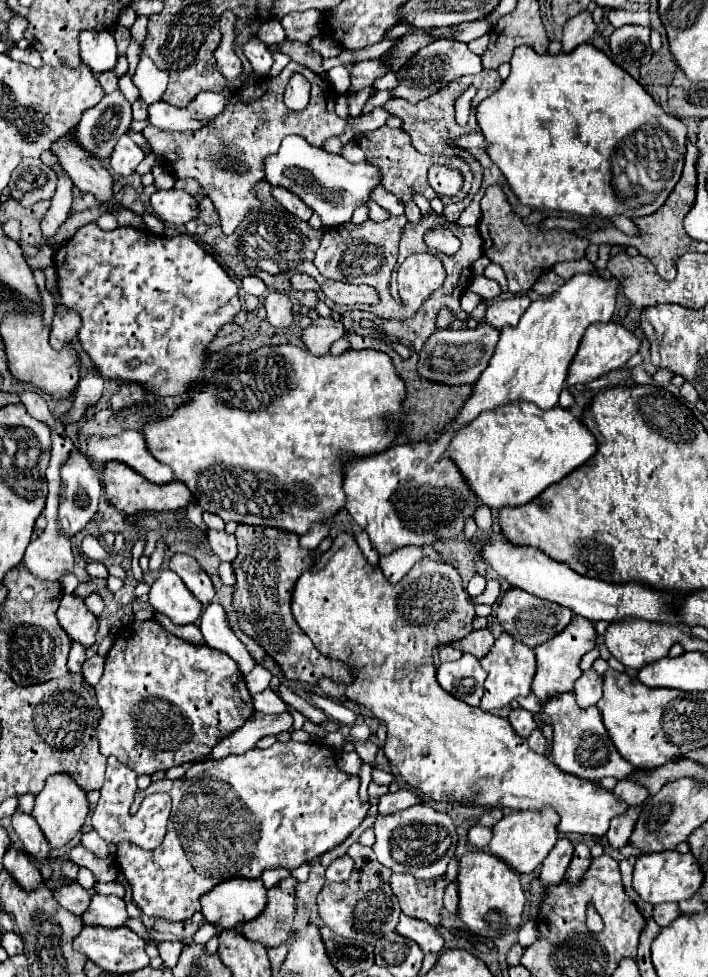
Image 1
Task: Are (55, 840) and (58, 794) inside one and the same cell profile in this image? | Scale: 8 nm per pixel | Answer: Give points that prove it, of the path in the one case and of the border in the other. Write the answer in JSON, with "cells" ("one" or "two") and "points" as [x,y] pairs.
{"cells":"one","points":[[61,832],[62,809]]}

